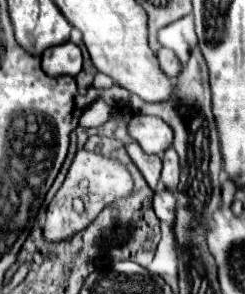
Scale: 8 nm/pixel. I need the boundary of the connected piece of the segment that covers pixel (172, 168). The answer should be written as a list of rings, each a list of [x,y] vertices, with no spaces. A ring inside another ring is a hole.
[[[168,149],[164,153],[164,169],[162,169],[162,187],[166,189],[174,189],[178,187],[180,181],[180,163],[178,163],[178,155],[174,149]]]

